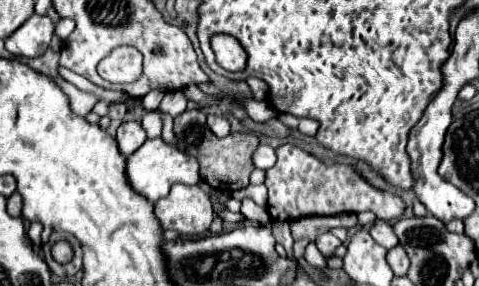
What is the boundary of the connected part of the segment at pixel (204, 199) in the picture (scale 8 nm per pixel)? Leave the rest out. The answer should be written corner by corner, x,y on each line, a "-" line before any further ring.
176,183
166,197
154,203
162,229
174,229
184,239
204,235
212,223
212,203
200,185

